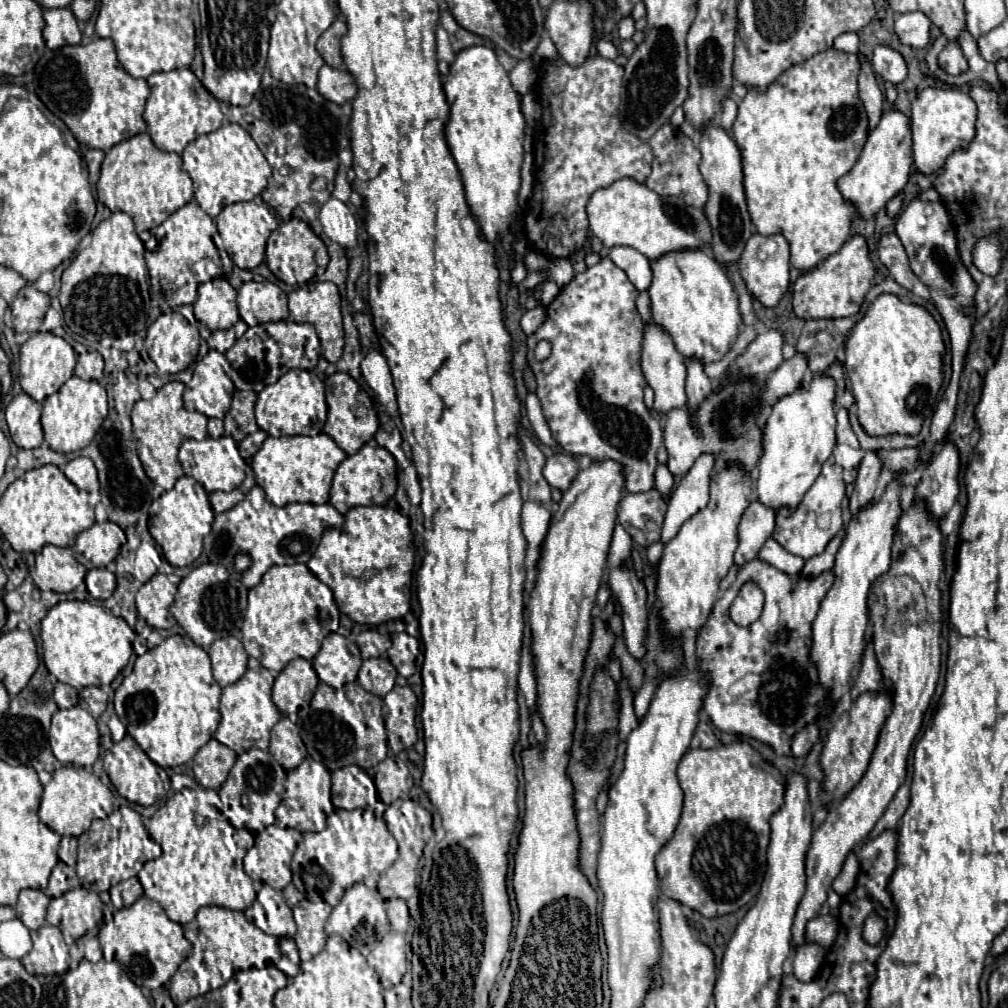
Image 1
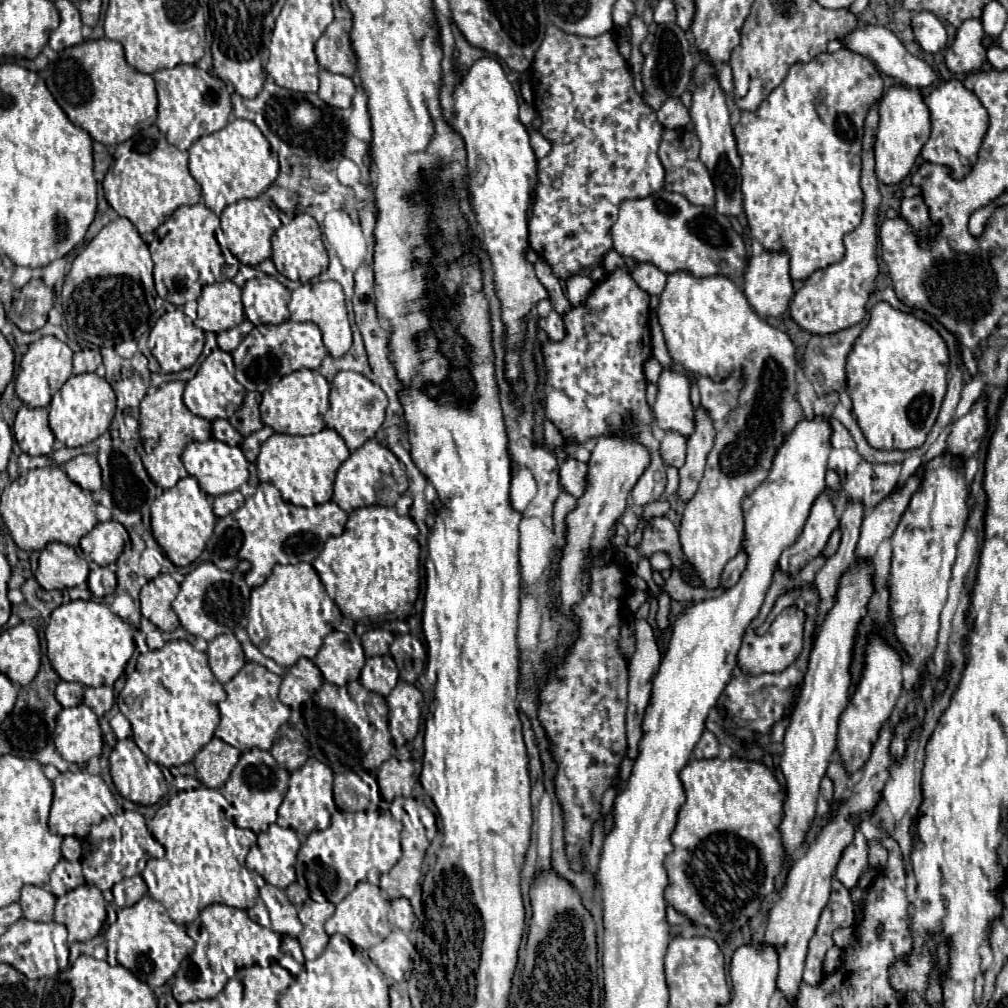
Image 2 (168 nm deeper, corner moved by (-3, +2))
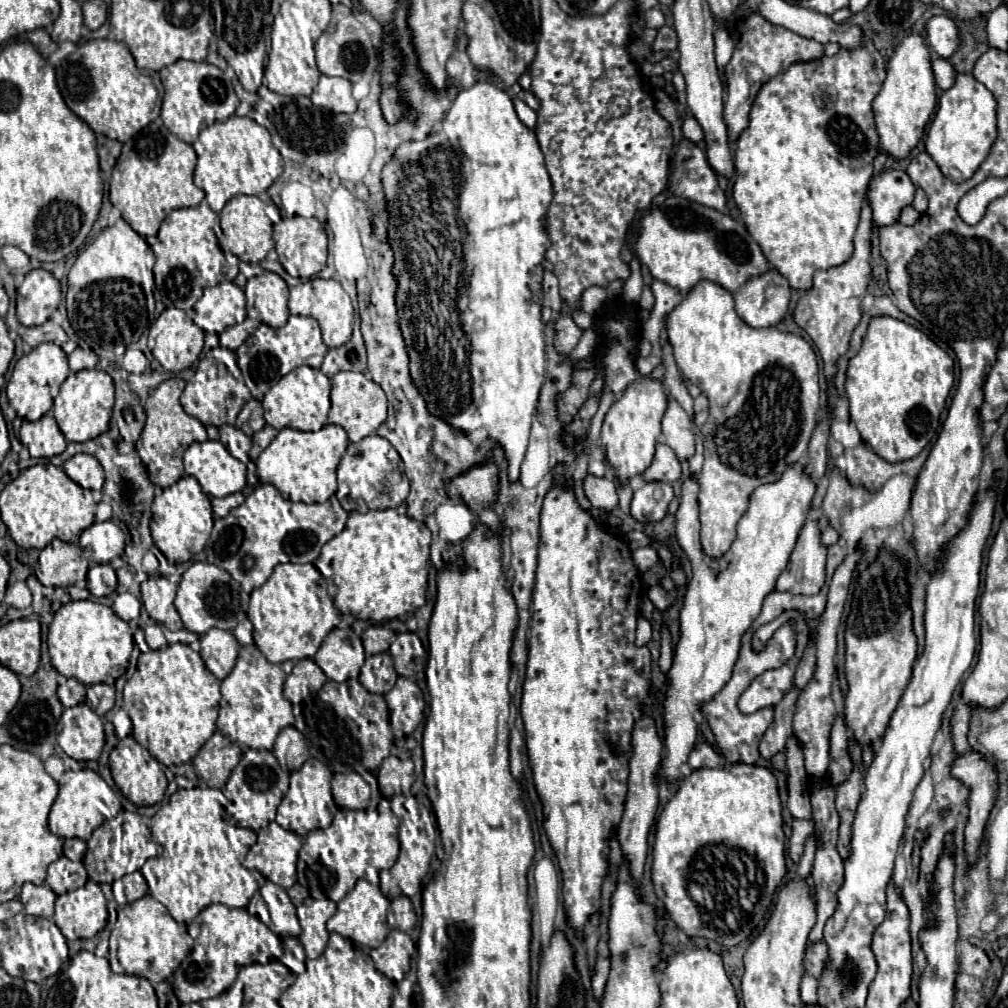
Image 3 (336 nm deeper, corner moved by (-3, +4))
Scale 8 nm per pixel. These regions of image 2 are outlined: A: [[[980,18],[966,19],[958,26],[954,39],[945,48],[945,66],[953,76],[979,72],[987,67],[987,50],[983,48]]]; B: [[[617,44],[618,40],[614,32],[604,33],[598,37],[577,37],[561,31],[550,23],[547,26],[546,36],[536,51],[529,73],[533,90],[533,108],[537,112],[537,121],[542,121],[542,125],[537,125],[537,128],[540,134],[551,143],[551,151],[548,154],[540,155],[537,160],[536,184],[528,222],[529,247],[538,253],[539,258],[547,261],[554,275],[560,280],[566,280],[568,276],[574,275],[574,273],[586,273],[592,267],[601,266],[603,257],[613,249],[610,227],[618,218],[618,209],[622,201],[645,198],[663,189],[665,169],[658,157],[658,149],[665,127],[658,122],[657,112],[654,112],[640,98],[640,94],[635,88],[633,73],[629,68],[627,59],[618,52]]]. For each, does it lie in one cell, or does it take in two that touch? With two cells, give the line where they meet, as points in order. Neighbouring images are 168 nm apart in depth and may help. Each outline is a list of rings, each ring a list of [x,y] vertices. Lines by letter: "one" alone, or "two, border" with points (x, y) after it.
A: one
B: one

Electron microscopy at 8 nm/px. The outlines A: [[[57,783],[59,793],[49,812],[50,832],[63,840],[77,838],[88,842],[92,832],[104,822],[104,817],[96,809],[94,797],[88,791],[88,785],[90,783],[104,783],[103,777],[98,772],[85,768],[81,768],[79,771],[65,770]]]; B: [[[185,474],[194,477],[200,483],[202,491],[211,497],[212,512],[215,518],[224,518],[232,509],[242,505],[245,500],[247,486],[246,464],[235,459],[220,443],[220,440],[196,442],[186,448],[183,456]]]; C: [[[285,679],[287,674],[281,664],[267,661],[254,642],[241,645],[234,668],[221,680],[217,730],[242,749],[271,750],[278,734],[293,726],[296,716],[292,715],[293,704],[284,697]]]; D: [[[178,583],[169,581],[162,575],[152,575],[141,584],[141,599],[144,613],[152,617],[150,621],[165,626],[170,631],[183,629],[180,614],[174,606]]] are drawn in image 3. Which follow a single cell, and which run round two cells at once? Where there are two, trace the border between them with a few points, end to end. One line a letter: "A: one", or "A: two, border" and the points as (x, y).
A: one
B: two, border (243, 492), (232, 492), (224, 496), (214, 496), (211, 498)
C: one
D: one

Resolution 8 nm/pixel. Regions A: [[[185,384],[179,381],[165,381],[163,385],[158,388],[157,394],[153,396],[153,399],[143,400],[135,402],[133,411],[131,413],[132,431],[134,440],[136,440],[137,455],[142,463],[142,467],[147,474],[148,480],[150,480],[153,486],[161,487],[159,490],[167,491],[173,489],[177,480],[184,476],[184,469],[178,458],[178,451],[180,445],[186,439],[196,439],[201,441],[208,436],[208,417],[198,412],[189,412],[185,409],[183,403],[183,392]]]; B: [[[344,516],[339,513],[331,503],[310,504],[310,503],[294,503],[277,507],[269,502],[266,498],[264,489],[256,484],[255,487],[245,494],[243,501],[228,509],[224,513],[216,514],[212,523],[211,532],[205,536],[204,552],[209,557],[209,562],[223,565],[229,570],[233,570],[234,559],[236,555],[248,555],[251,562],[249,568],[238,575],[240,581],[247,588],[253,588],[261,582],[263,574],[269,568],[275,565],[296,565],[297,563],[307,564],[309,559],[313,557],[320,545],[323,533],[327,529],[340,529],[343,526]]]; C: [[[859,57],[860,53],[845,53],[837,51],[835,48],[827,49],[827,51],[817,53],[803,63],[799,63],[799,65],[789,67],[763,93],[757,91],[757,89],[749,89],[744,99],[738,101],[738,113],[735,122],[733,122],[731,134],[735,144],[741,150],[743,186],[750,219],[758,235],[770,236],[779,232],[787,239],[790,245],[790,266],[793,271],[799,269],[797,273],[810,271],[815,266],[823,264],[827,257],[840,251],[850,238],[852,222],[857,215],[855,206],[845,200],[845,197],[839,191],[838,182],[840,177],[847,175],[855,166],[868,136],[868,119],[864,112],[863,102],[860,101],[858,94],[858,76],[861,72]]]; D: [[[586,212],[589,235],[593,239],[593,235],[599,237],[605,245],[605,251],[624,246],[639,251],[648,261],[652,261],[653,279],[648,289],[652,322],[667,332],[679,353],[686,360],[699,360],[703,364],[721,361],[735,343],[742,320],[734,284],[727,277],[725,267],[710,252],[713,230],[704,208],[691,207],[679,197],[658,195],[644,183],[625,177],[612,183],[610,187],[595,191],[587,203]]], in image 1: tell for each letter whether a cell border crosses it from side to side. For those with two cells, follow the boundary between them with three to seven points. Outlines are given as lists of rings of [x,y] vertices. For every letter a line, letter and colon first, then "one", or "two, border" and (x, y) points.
A: one
B: one
C: one
D: two, border (709, 252), (702, 248), (687, 248), (682, 251), (667, 252), (652, 262)

